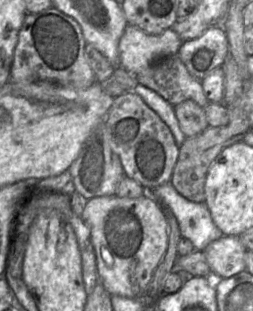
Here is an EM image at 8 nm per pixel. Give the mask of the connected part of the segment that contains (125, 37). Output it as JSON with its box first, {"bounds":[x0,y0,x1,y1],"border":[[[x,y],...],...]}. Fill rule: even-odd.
{"bounds":[117,24,182,75],"border":[[[128,24],[119,41],[117,67],[137,75],[153,62],[178,54],[182,42],[171,28],[159,34],[148,34]]]}

